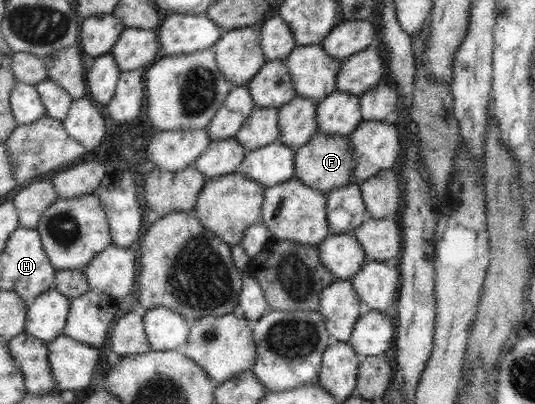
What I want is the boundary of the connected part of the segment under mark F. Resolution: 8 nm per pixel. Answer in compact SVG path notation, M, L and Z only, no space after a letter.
M318 131L310 138L310 142L306 142L304 146L295 150L294 162L294 177L302 184L322 193L327 194L335 188L346 186L352 182L354 154L352 154L350 140L342 135L328 136Z

